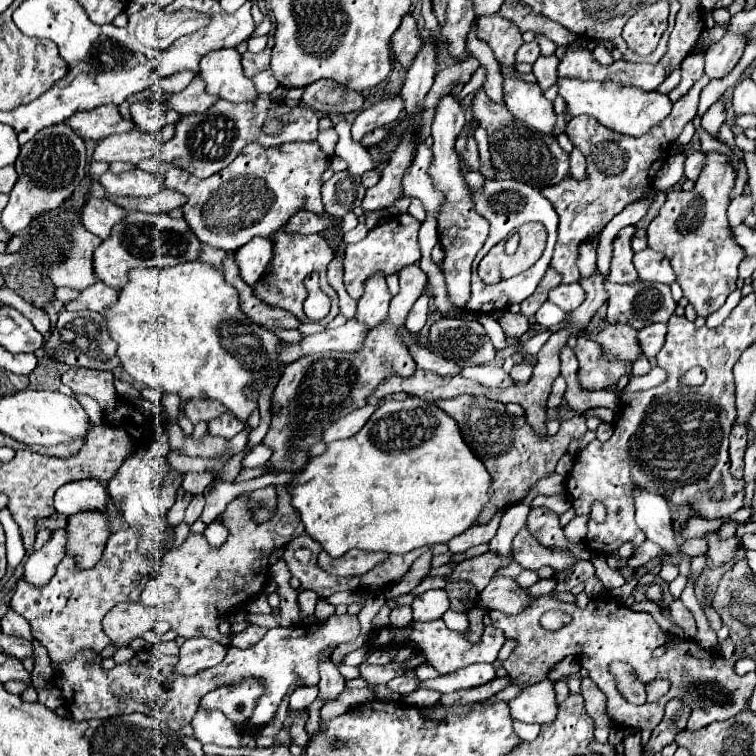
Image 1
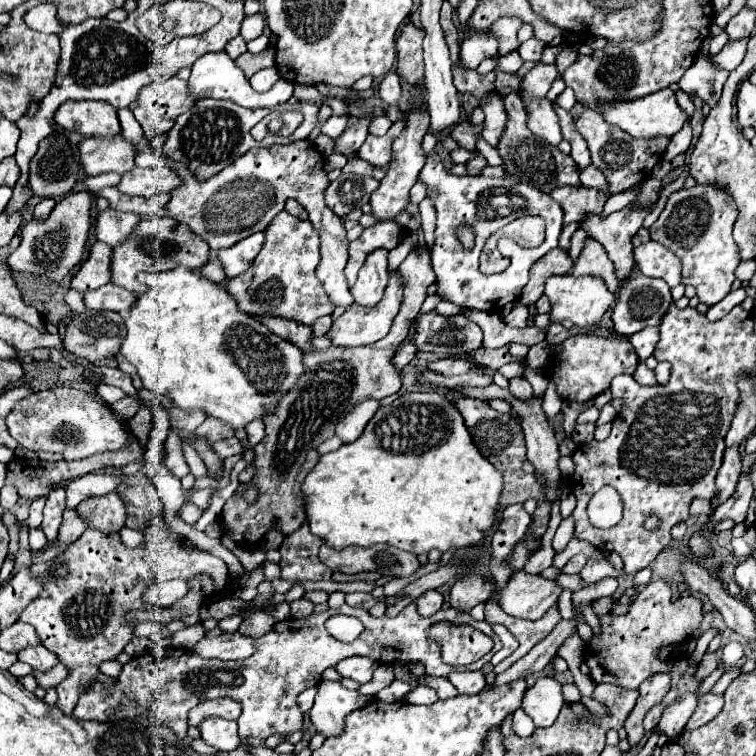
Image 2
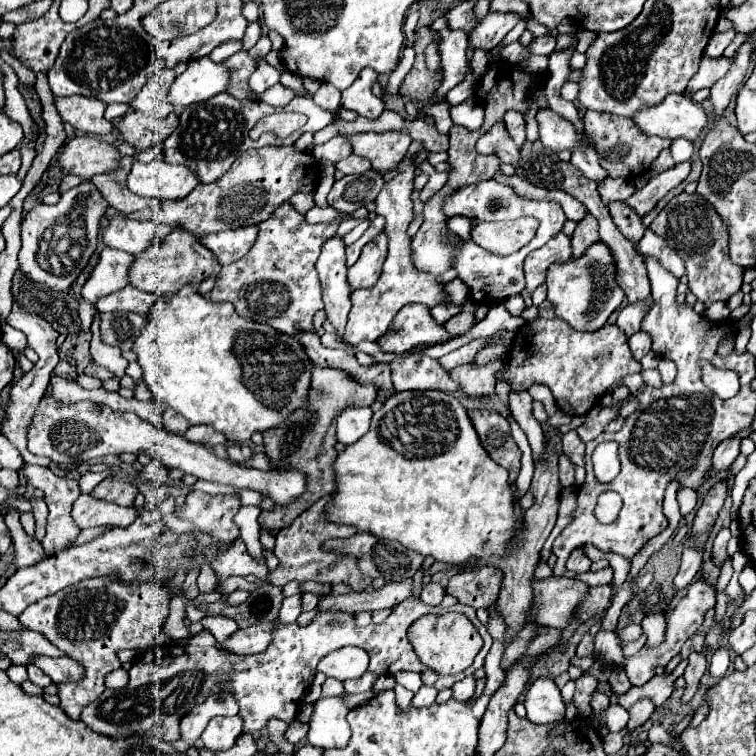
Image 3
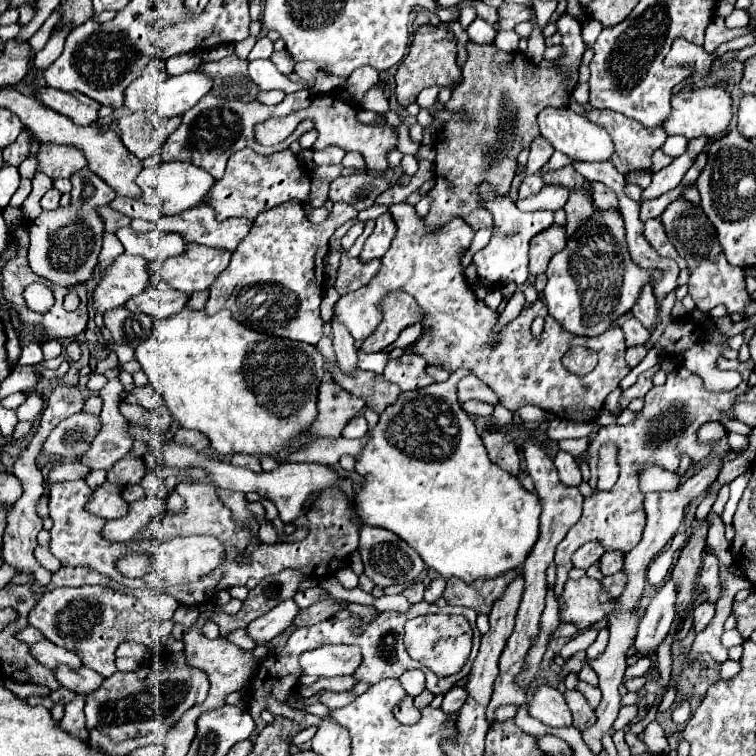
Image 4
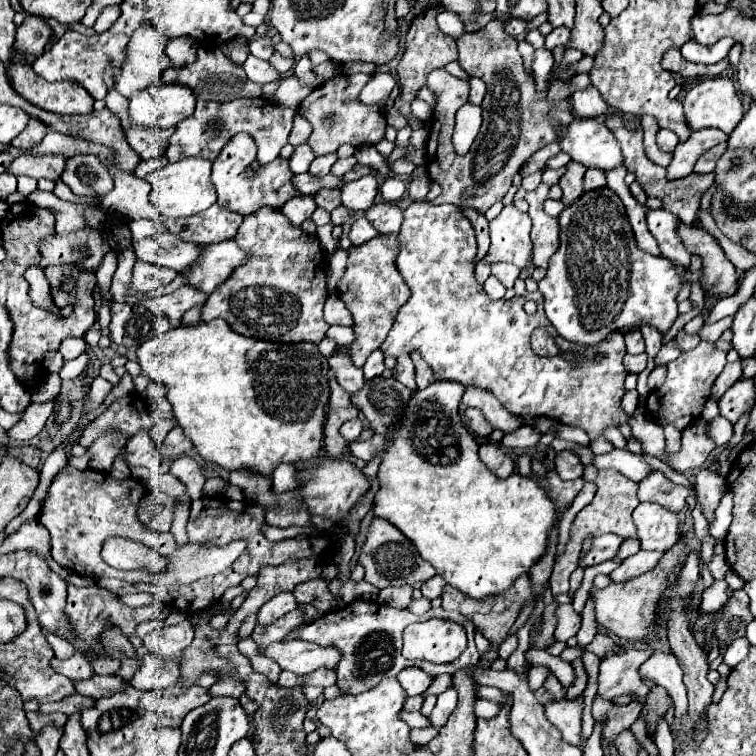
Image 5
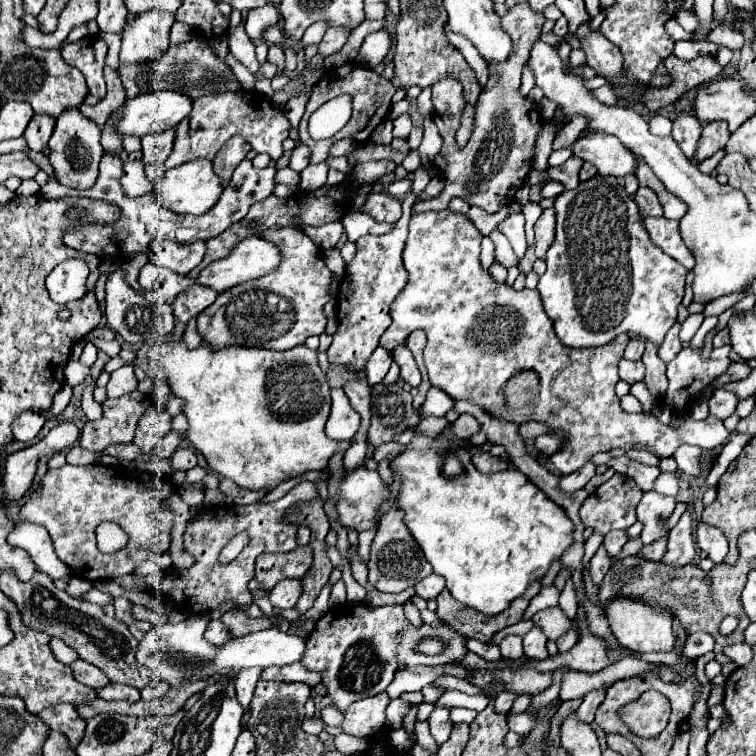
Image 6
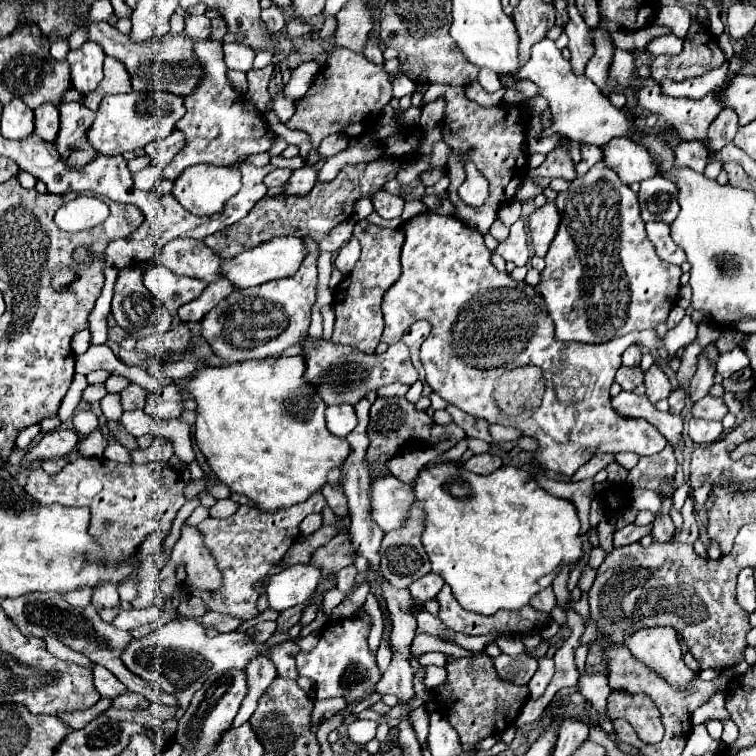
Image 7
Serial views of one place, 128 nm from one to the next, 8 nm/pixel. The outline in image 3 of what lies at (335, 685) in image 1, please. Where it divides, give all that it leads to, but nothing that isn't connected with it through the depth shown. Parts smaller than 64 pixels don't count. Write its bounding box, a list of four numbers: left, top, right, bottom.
[308,696,350,748]

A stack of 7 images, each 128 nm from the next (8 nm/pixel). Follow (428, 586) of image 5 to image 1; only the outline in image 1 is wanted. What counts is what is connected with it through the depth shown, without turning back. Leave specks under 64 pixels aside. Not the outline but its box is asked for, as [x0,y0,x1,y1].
[412,590,450,622]

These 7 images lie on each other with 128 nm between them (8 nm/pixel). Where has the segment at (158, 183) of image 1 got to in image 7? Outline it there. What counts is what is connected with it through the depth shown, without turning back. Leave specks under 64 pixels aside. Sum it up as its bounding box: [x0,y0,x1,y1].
[172,164,240,216]

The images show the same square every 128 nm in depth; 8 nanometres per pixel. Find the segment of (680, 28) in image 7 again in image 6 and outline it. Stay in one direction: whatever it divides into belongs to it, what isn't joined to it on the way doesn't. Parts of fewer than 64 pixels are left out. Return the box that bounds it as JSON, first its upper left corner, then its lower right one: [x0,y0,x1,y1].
[676,10,700,32]

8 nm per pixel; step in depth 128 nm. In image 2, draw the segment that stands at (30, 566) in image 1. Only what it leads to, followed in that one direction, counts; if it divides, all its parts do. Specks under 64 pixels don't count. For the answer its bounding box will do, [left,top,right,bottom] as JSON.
[56,510,86,544]

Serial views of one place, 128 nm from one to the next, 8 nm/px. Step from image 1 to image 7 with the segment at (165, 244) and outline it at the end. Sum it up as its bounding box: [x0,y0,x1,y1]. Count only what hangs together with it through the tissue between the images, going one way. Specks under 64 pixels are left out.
[220,236,306,288]

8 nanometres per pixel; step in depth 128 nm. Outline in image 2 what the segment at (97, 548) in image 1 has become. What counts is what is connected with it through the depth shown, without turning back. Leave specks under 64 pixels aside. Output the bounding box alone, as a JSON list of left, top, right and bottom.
[76,492,126,532]

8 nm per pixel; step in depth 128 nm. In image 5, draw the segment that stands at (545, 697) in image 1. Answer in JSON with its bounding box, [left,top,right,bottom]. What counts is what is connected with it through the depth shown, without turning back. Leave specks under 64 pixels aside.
[544,700,584,746]

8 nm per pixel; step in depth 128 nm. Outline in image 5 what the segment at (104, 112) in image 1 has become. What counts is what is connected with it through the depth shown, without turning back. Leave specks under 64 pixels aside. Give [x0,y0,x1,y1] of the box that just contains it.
[10,66,92,114]

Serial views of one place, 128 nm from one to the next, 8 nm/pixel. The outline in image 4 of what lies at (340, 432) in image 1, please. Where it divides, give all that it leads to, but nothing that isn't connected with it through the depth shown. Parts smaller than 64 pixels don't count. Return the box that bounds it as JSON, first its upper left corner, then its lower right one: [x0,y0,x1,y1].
[342,414,368,438]

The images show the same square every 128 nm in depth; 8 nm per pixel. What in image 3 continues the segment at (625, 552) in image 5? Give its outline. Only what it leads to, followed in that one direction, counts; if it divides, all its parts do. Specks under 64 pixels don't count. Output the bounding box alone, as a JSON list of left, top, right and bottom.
[574,566,612,588]

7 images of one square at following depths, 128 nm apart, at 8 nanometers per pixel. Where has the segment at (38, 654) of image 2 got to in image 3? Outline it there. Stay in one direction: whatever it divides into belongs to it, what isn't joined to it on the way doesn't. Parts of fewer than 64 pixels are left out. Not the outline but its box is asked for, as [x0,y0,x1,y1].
[30,656,84,684]

